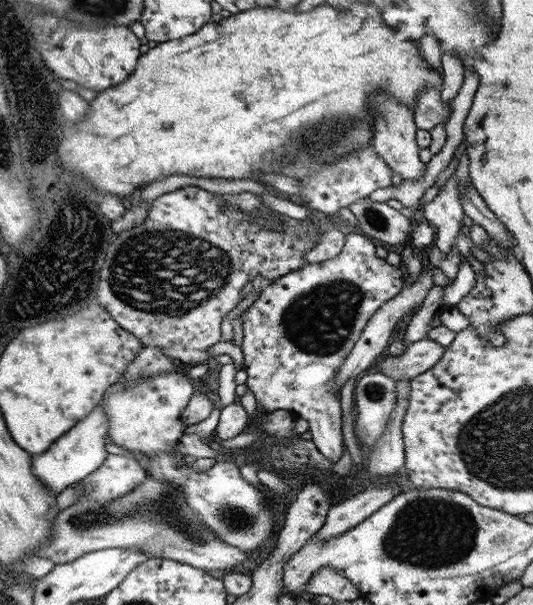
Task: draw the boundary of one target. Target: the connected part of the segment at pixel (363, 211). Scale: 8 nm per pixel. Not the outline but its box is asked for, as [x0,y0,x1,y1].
[347,197,412,246]

